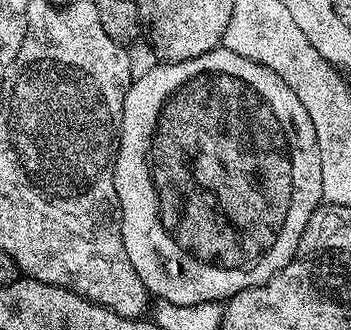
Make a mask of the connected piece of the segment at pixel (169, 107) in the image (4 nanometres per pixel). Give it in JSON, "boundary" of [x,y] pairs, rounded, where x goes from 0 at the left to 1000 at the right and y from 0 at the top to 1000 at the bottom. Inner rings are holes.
{"boundary":[[[618,142],[553,179],[444,191],[436,209],[416,212],[402,233],[396,224],[359,276],[342,376],[342,442],[325,506],[325,579],[342,618],[342,709],[359,773],[370,773],[370,797],[382,821],[393,821],[393,845],[405,845],[436,903],[519,924],[590,912],[647,915],[652,900],[678,894],[678,882],[758,858],[772,839],[792,833],[792,821],[803,821],[815,797],[832,791],[872,700],[872,676],[883,676],[883,652],[895,652],[895,639],[923,609],[917,482],[895,373],[883,373],[883,348],[872,348],[872,324],[860,324],[849,288],[838,288],[838,276],[826,276],[826,264],[815,264],[815,252],[803,252],[803,239],[792,239],[792,227],[781,227],[769,203],[689,179],[689,167],[667,167],[667,155],[652,148]]]}

